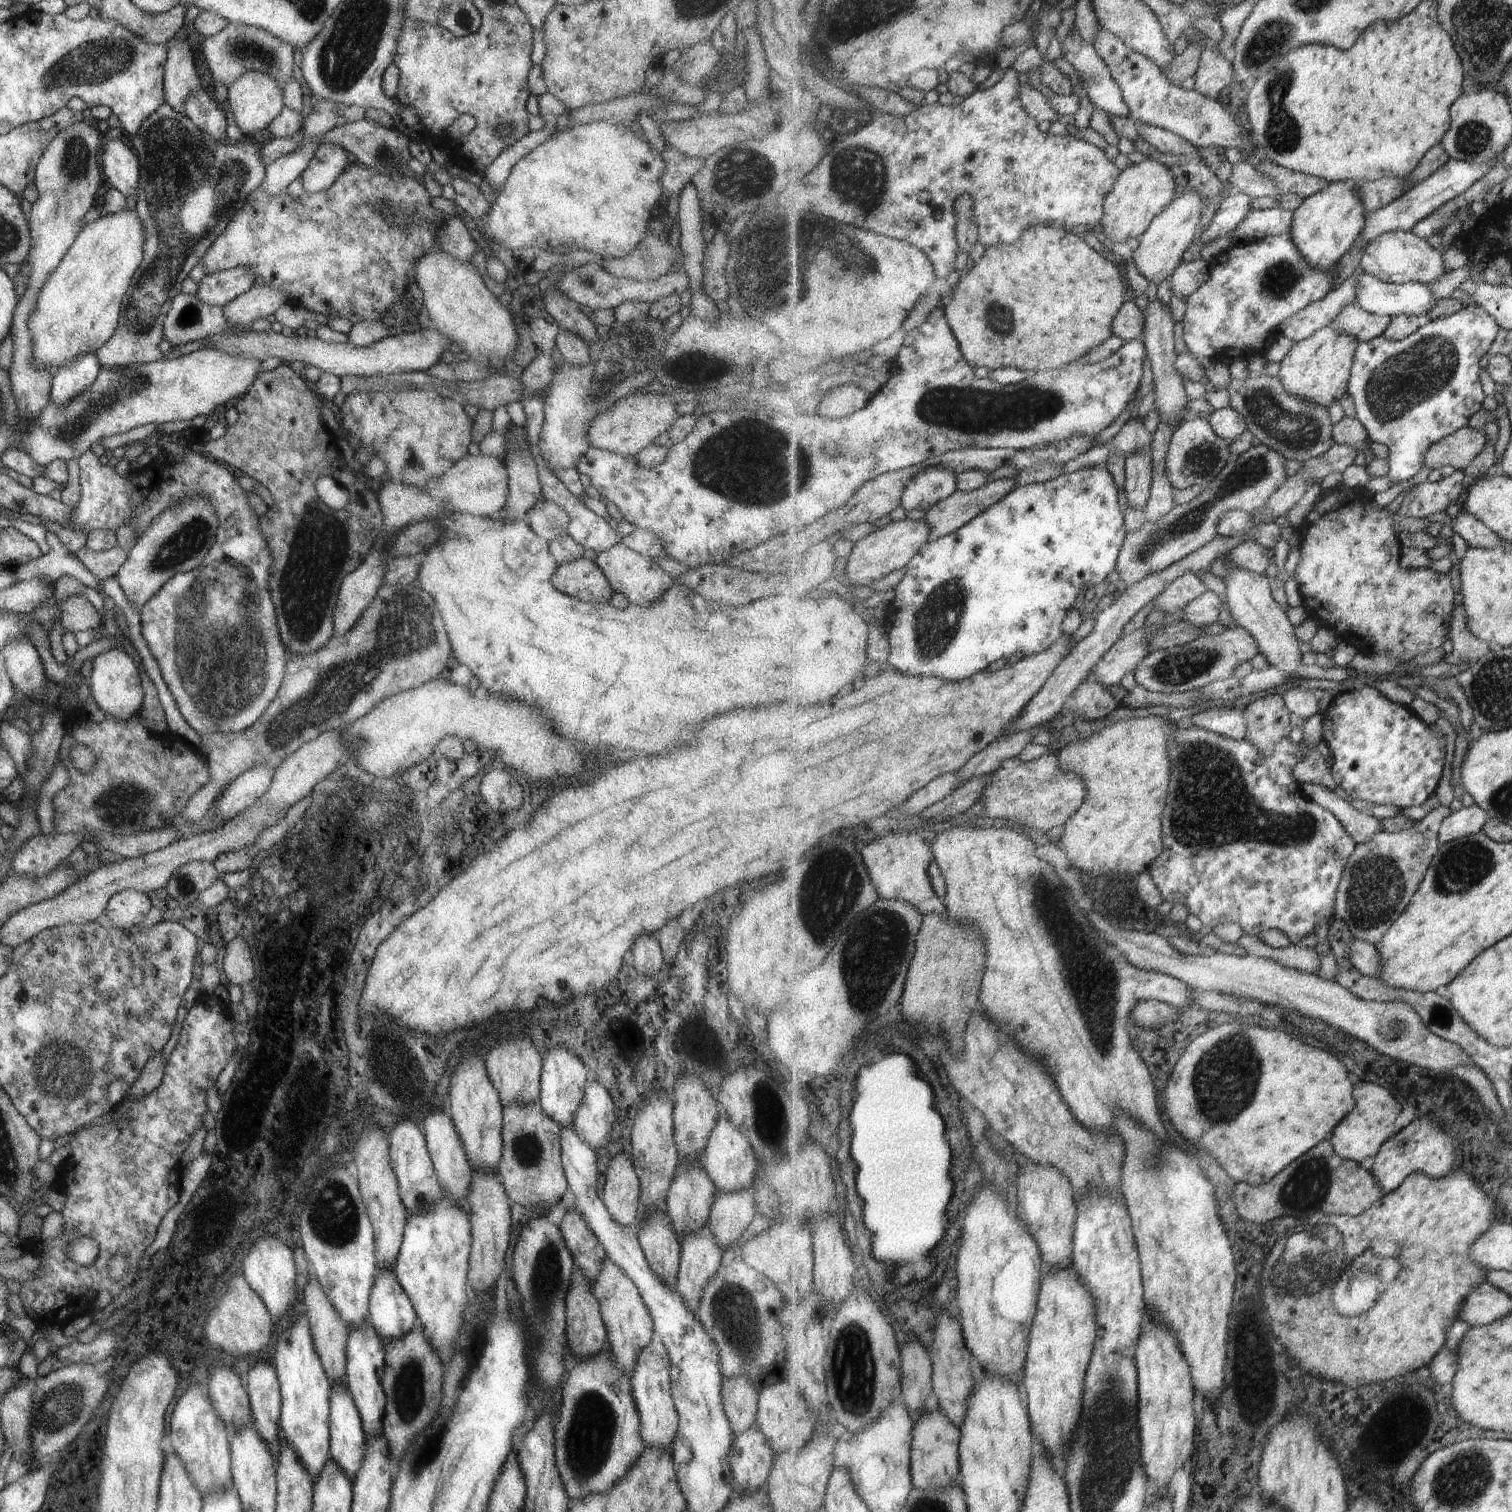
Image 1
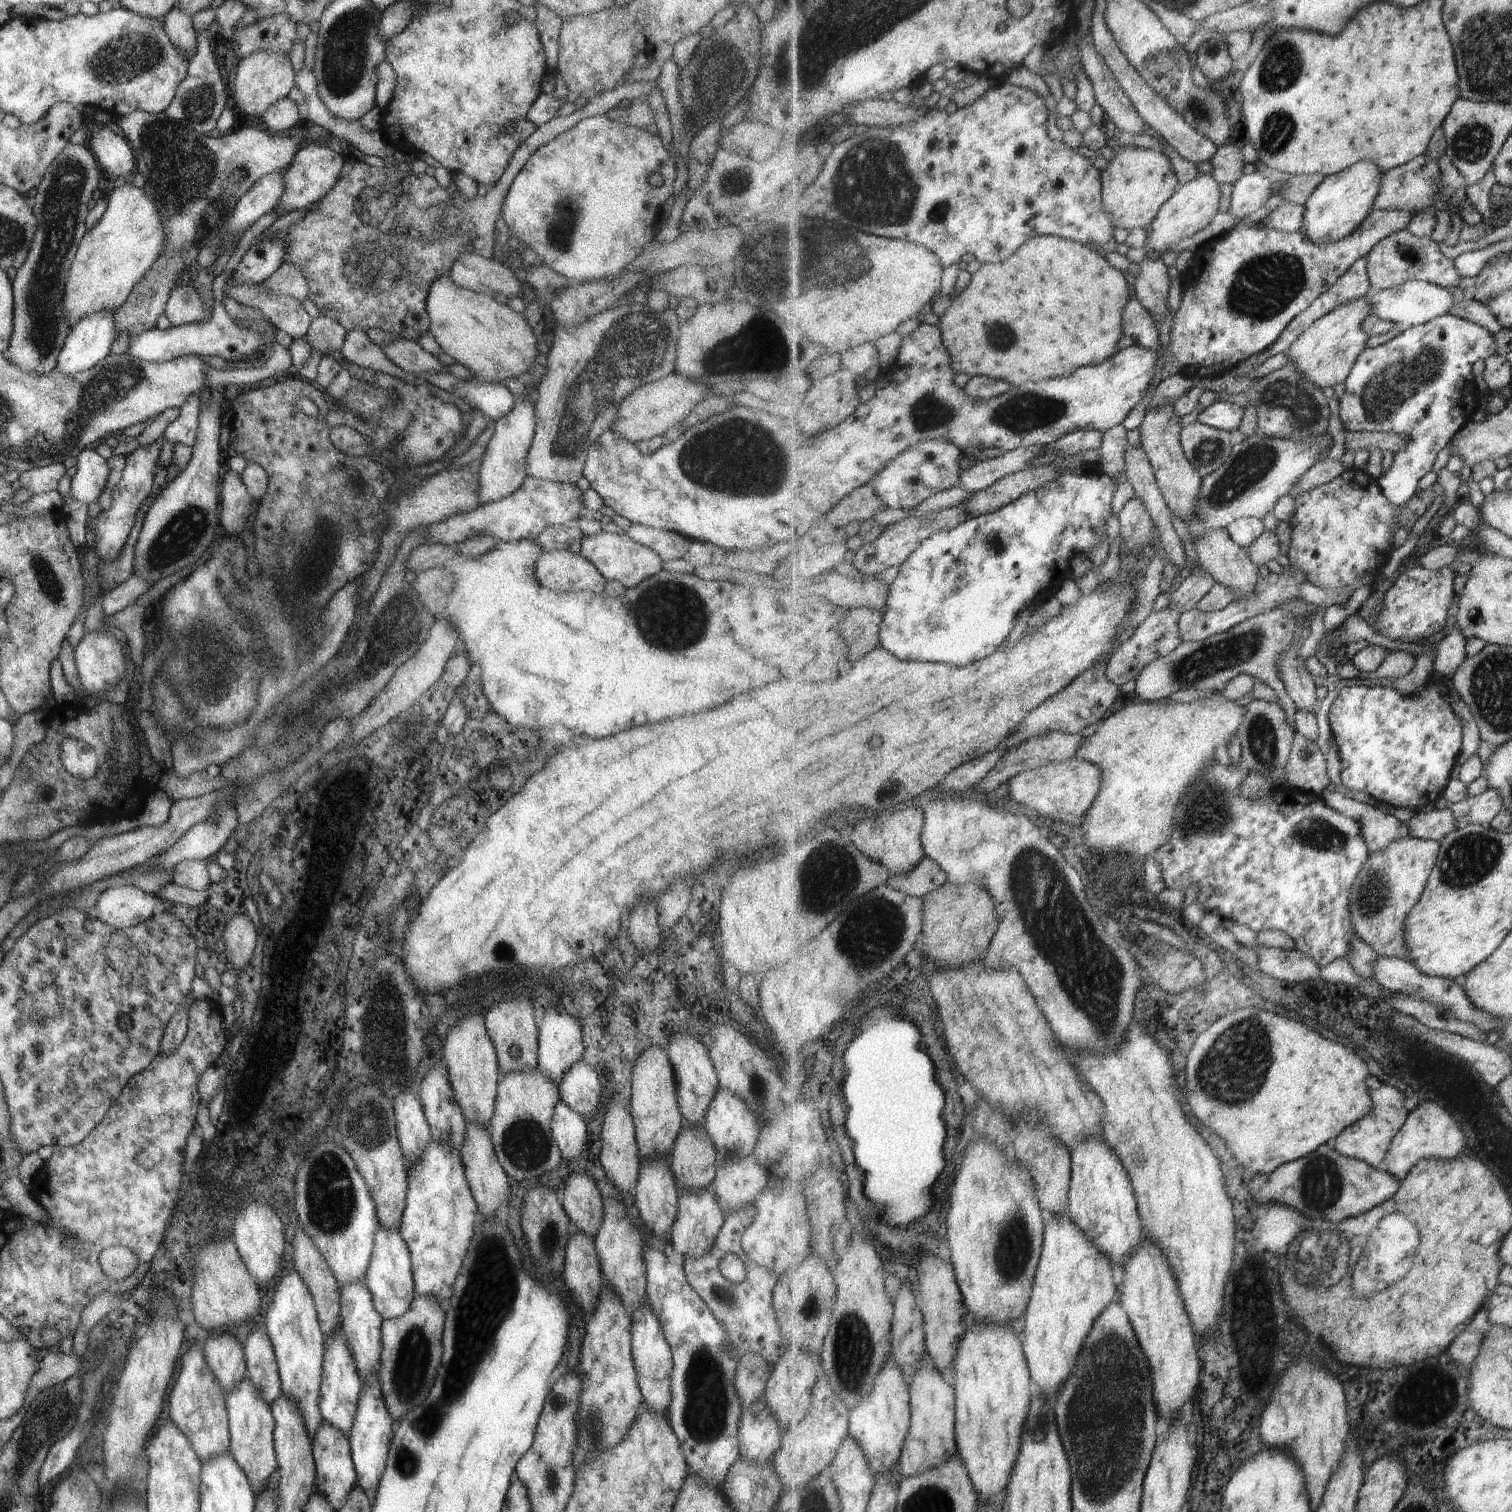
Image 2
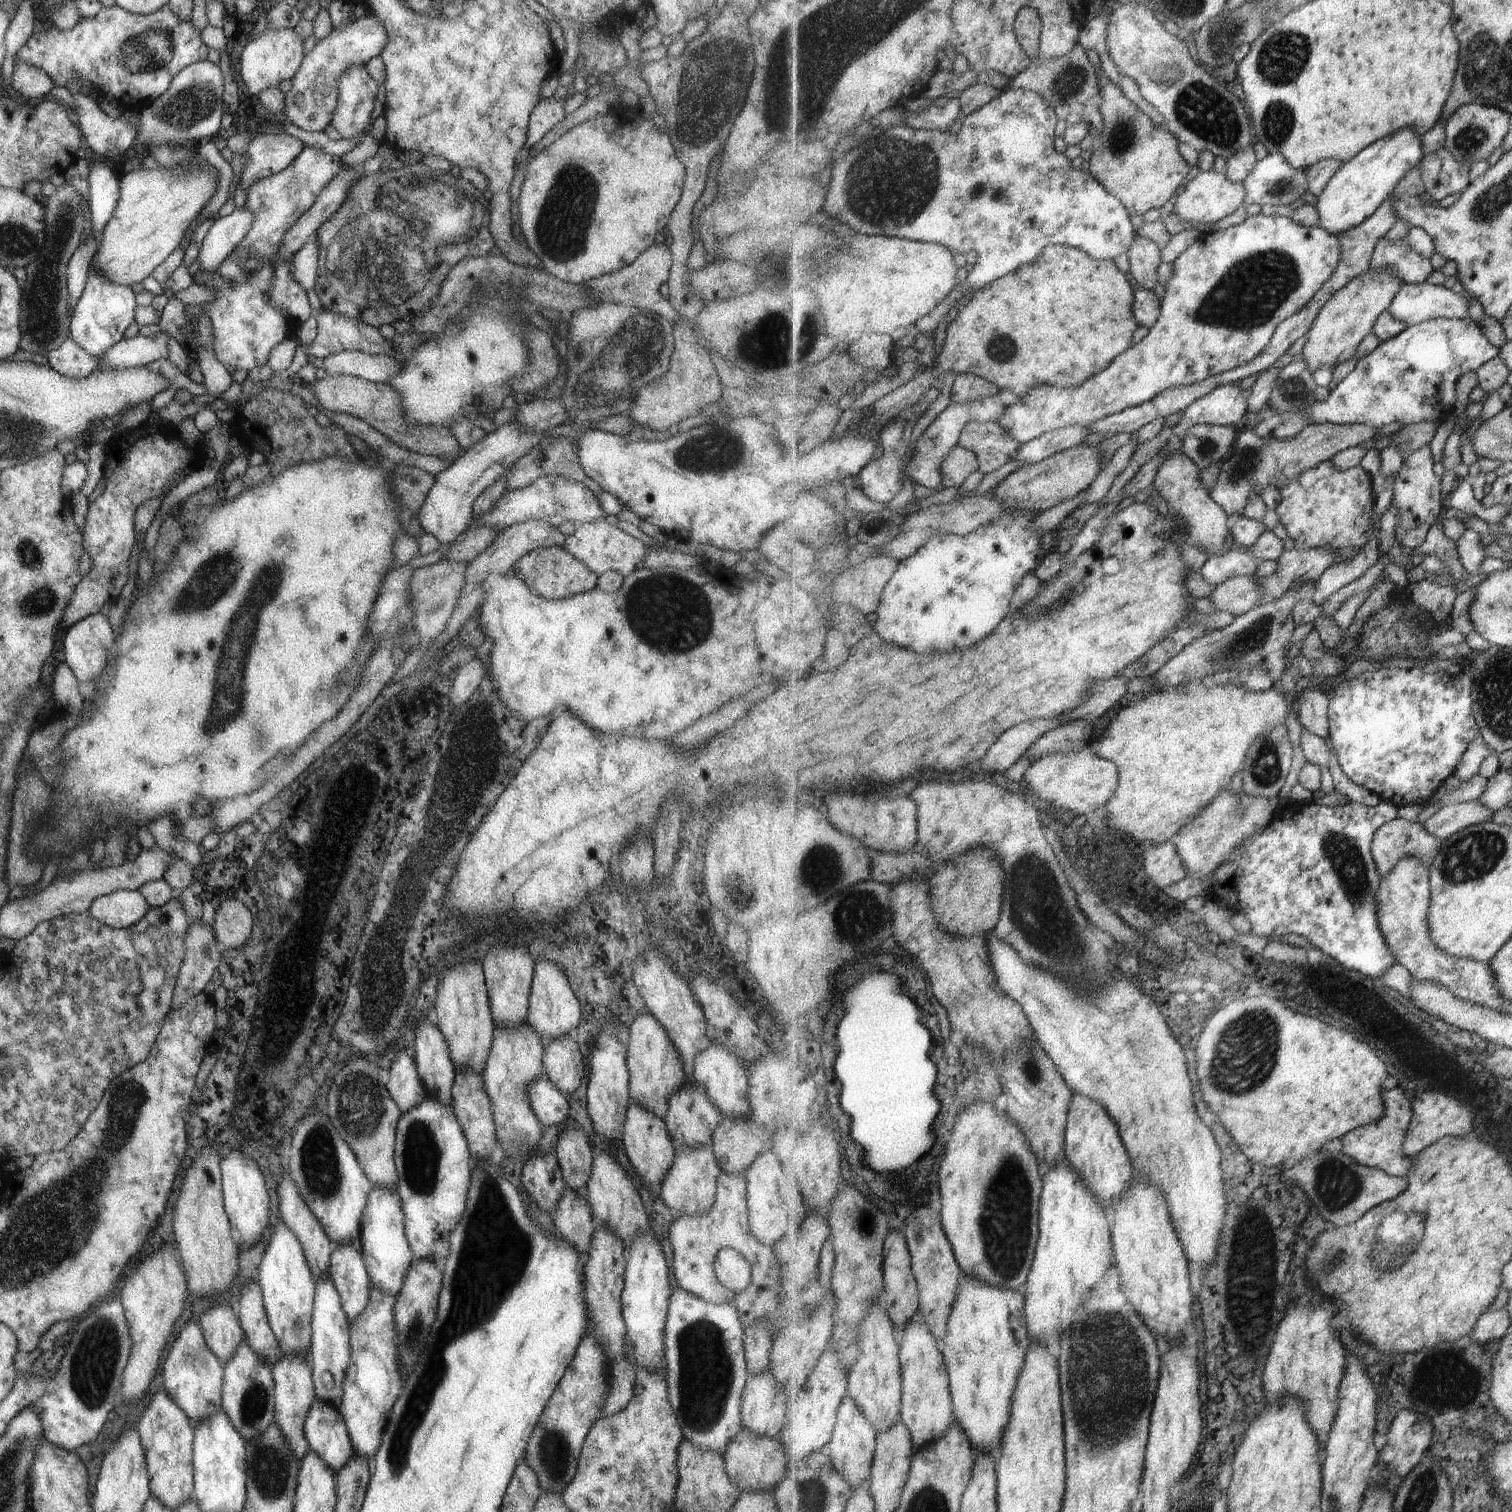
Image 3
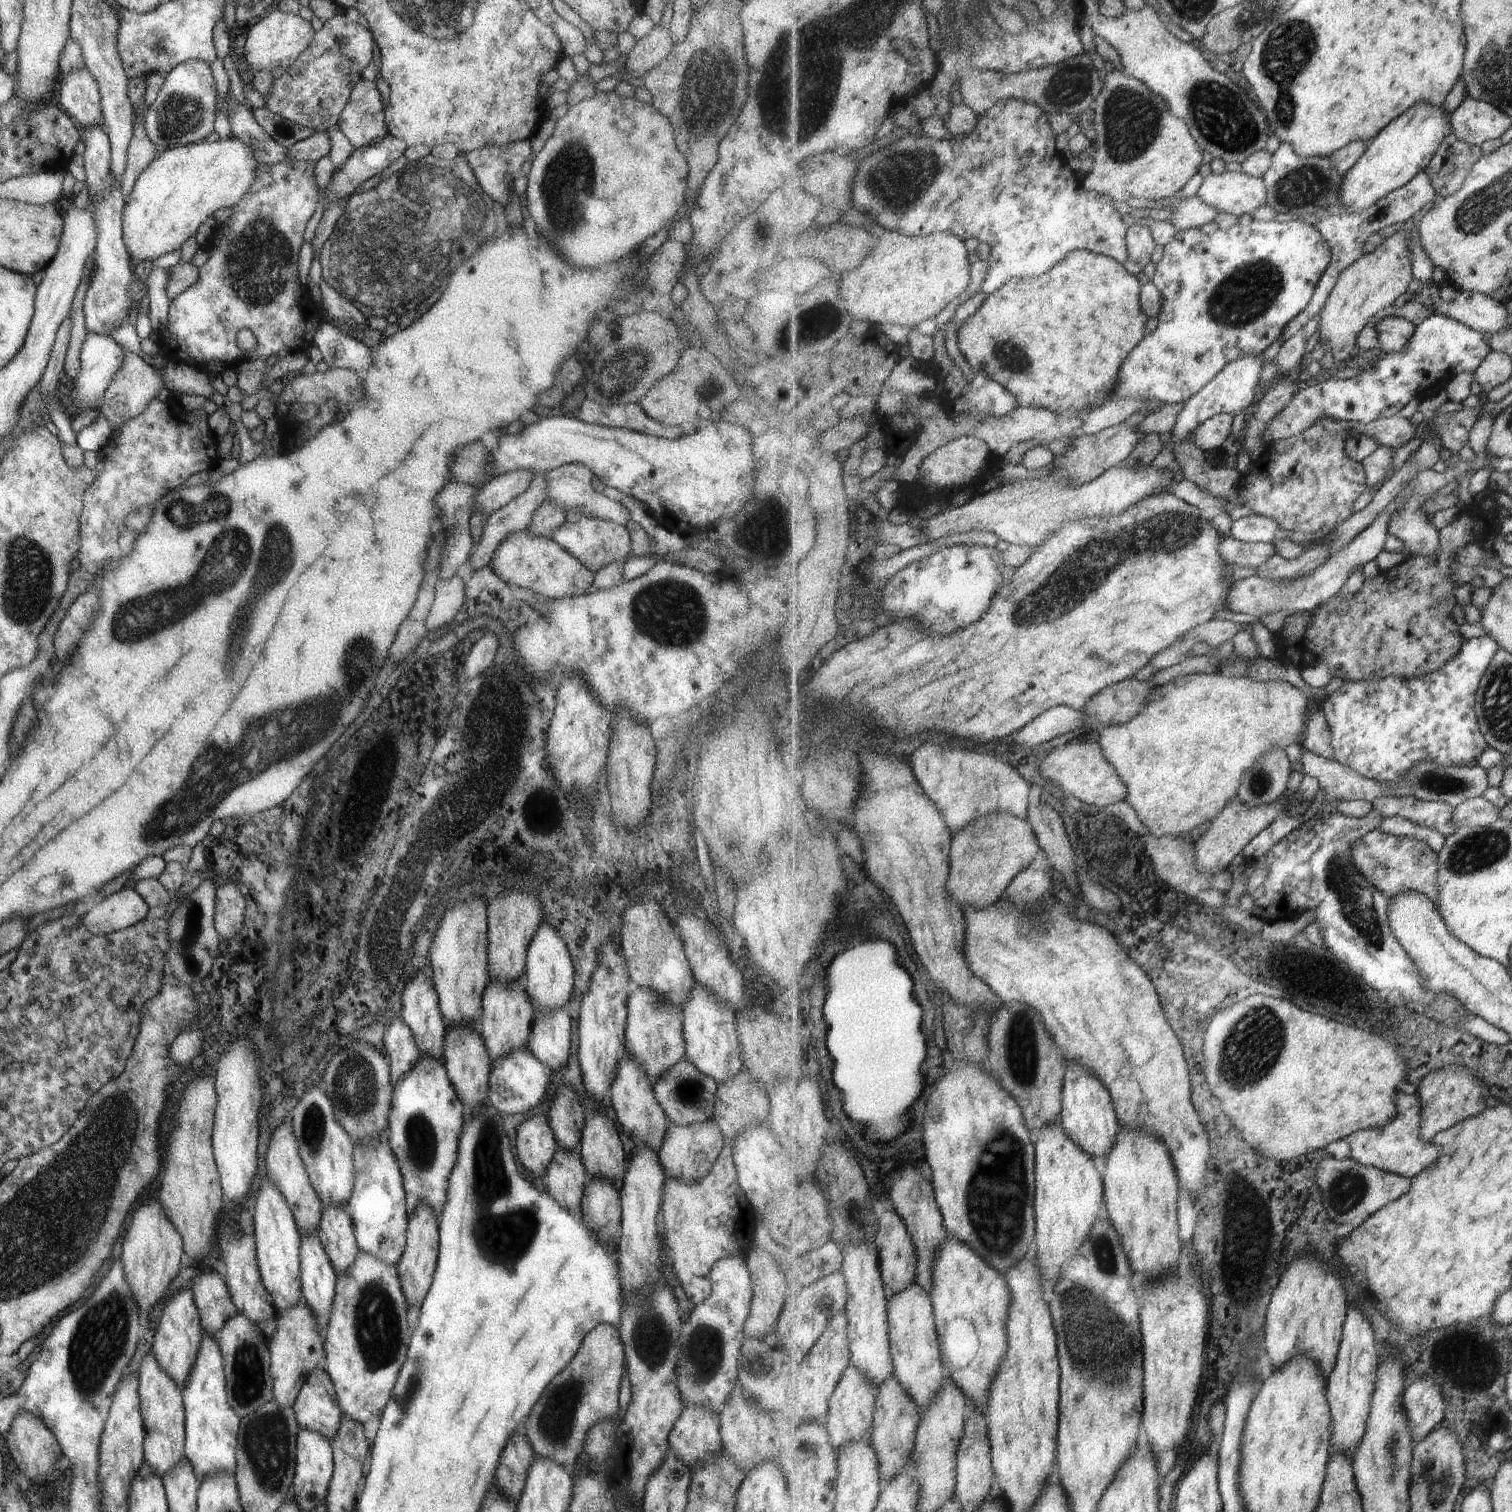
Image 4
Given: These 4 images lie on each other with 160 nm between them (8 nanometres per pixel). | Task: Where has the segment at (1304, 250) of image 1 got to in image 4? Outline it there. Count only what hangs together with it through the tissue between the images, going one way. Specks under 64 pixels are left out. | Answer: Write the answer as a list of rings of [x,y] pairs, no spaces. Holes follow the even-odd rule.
[[[1417,103],[1386,126],[1369,142],[1366,153],[1358,163],[1344,174],[1345,183],[1340,194],[1344,214],[1360,213],[1371,208],[1379,199],[1403,188],[1425,171],[1446,136],[1451,133],[1451,115],[1443,112],[1443,107],[1437,109],[1429,103]]]

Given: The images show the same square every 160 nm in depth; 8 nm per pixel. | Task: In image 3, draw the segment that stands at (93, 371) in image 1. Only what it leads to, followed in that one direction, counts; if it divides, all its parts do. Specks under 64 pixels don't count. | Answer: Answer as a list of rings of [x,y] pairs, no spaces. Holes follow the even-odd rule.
[[[89,264],[82,293],[70,312],[69,338],[89,356],[97,357],[124,337],[125,328],[134,319],[136,305],[135,294],[130,287],[113,284]]]

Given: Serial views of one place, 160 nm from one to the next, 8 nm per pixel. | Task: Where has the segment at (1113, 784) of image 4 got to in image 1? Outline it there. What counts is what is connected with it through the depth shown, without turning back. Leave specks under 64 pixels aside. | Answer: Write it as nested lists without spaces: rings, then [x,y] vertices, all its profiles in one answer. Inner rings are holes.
[[[1051,752],[1037,760],[1023,762],[1017,758],[1005,760],[991,775],[983,794],[984,815],[991,819],[1014,820],[1026,828],[1049,832],[1063,826],[1086,802],[1087,784],[1083,776],[1062,768],[1057,754]]]

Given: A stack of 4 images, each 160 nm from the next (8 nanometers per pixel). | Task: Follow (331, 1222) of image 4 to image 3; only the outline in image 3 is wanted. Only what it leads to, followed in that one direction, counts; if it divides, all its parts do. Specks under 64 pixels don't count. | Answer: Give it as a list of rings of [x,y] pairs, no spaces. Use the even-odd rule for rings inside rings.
[[[355,1240],[333,1243],[335,1248],[327,1269],[349,1323],[365,1308],[370,1287],[359,1247],[353,1242]]]

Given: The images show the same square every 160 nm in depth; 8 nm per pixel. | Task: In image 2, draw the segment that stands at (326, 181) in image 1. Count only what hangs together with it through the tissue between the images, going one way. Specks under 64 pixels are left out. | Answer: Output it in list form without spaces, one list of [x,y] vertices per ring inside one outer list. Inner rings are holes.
[[[308,142],[304,147],[301,146],[285,168],[283,194],[278,198],[274,208],[280,207],[290,212],[297,208],[307,208],[319,200],[338,180],[337,176],[344,161],[341,154],[319,143]]]

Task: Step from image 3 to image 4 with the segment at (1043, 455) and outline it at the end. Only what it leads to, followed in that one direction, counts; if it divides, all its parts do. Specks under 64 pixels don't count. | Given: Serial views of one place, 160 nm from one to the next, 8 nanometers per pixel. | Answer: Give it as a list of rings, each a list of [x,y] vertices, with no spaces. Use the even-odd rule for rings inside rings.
[[[1137,399],[1111,400],[1101,405],[1099,408],[1089,412],[1089,414],[1083,417],[1084,423],[1078,430],[1077,438],[1097,434],[1102,430],[1125,422],[1131,414],[1142,410],[1145,405],[1148,406],[1150,400],[1151,399],[1147,401]]]

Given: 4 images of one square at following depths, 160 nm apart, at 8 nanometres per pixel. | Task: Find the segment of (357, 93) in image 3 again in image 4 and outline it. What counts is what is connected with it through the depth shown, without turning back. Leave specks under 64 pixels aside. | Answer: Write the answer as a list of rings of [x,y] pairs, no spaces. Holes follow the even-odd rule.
[[[369,61],[335,124],[355,149],[365,147],[377,136],[383,138],[387,135],[383,101],[373,81],[377,74],[375,64]]]

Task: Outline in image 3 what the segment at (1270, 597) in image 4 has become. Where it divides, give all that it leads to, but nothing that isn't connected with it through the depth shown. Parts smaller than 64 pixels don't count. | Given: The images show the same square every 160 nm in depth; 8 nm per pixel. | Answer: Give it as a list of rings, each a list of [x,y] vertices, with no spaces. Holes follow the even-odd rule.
[[[1237,575],[1215,587],[1208,599],[1215,610],[1239,616],[1259,606],[1261,597],[1262,587],[1254,576]]]

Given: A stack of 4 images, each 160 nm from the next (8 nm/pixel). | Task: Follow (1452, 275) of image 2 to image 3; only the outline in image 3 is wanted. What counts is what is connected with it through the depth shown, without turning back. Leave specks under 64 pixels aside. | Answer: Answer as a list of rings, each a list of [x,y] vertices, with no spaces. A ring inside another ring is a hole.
[[[1382,237],[1375,247],[1371,268],[1394,269],[1394,274],[1403,283],[1421,284],[1433,272],[1433,264],[1426,256],[1415,252],[1415,249],[1405,240],[1392,243],[1387,237]]]

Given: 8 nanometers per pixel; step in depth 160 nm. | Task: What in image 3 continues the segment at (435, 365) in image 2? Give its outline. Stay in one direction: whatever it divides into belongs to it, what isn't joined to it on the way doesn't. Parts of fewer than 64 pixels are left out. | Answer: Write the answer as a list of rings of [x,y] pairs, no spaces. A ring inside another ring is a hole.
[[[322,306],[313,316],[316,320],[317,330],[312,343],[306,348],[307,357],[323,360],[326,356],[343,351],[361,351],[372,355],[398,356],[391,346],[391,340],[385,339],[375,327],[370,327],[364,322],[331,311],[327,312]]]

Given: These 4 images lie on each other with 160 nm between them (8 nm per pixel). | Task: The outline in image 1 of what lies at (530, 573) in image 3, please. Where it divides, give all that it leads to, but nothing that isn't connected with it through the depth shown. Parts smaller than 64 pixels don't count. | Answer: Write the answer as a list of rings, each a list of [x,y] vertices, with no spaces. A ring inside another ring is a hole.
[[[577,556],[576,559],[555,566],[557,570],[551,574],[551,584],[555,590],[585,602],[608,603],[613,591],[594,562]]]

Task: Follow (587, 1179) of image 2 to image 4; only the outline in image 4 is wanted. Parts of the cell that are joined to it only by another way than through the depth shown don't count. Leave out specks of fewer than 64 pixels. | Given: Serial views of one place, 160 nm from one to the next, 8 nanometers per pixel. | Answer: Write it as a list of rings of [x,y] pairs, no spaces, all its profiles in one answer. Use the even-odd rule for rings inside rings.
[[[557,1088],[547,1119],[559,1147],[575,1149],[579,1146],[585,1115],[586,1111],[580,1105],[577,1092],[571,1088]]]

